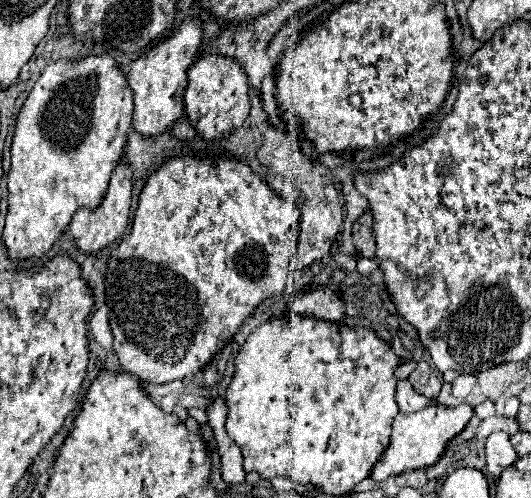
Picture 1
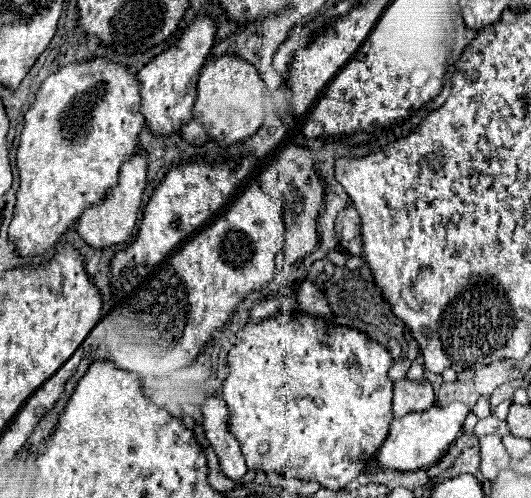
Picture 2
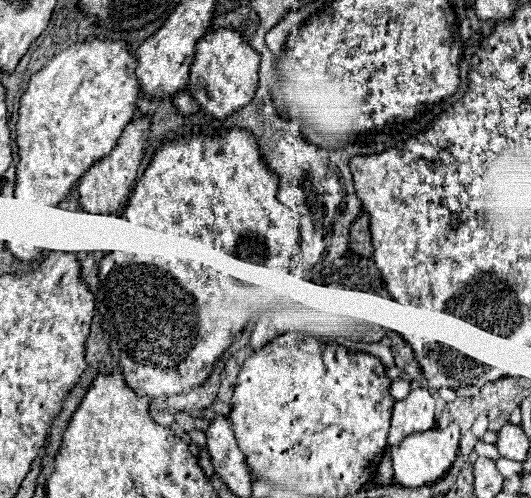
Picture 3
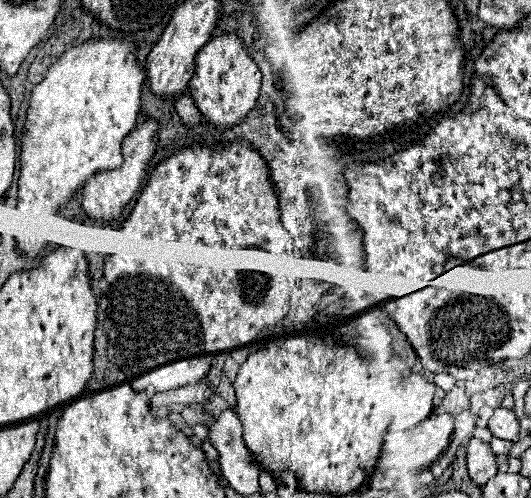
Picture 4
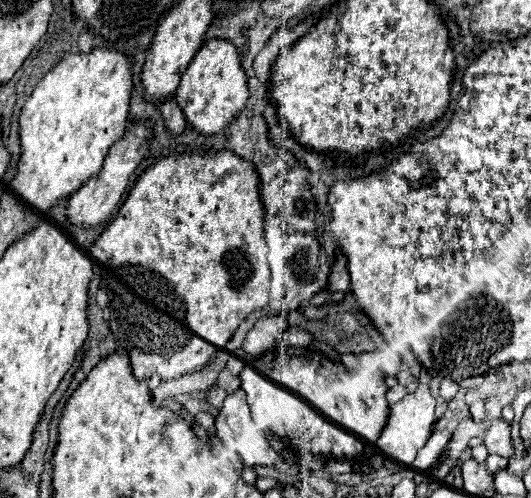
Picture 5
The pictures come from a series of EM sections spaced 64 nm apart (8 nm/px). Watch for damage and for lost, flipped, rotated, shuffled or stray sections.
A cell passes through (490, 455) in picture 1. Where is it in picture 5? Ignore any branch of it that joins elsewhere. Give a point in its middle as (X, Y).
(478, 484)

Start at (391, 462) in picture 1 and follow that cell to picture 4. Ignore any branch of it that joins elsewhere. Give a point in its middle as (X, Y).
(427, 443)

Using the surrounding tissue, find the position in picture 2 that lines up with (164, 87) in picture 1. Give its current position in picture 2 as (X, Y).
(174, 95)

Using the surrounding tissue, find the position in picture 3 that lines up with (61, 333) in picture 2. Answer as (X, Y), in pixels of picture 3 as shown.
(54, 339)

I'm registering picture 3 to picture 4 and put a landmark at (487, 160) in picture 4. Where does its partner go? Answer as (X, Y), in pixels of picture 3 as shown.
(488, 146)

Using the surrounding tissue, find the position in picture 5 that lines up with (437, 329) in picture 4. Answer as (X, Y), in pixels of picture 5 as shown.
(442, 333)

